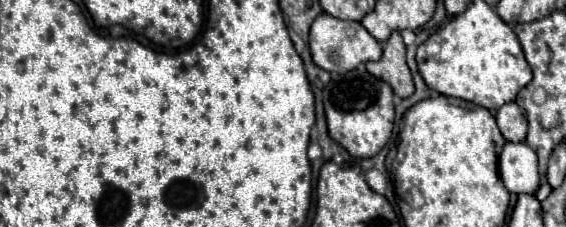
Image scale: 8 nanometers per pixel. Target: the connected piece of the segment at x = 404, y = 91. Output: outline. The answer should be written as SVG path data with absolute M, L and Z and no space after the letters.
M393 32L385 42L381 60L367 62L367 70L373 76L385 80L393 88L393 92L401 98L411 96L415 90L409 66L405 62L405 44L399 32Z

